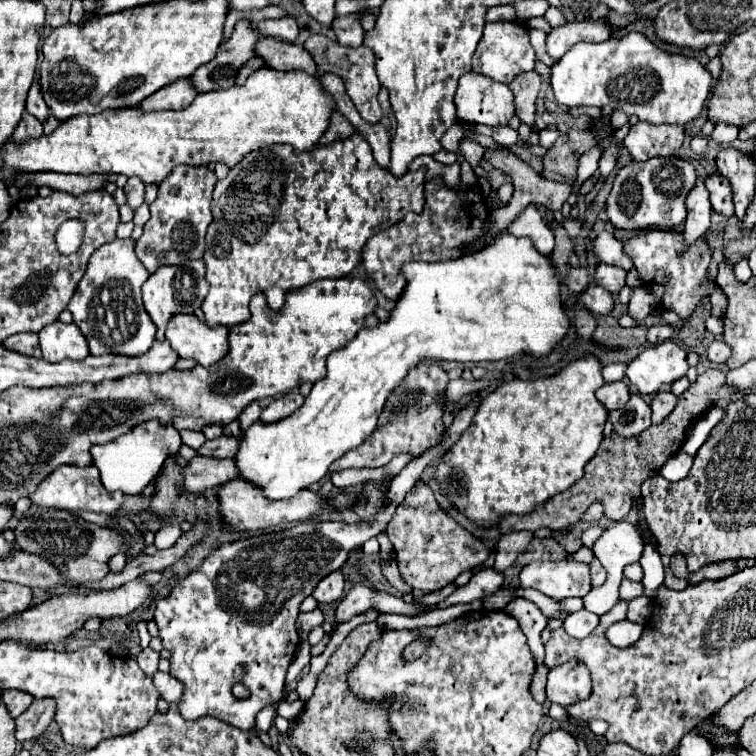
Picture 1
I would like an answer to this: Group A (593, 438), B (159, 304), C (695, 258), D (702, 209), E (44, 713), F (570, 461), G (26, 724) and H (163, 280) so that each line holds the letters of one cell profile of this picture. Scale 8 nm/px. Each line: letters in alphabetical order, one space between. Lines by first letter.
A F
B H
C
D
E G

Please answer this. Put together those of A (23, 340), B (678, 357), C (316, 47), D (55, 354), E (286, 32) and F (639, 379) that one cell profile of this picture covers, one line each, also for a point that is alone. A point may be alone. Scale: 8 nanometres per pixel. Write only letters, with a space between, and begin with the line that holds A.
A
B F
C
D
E

